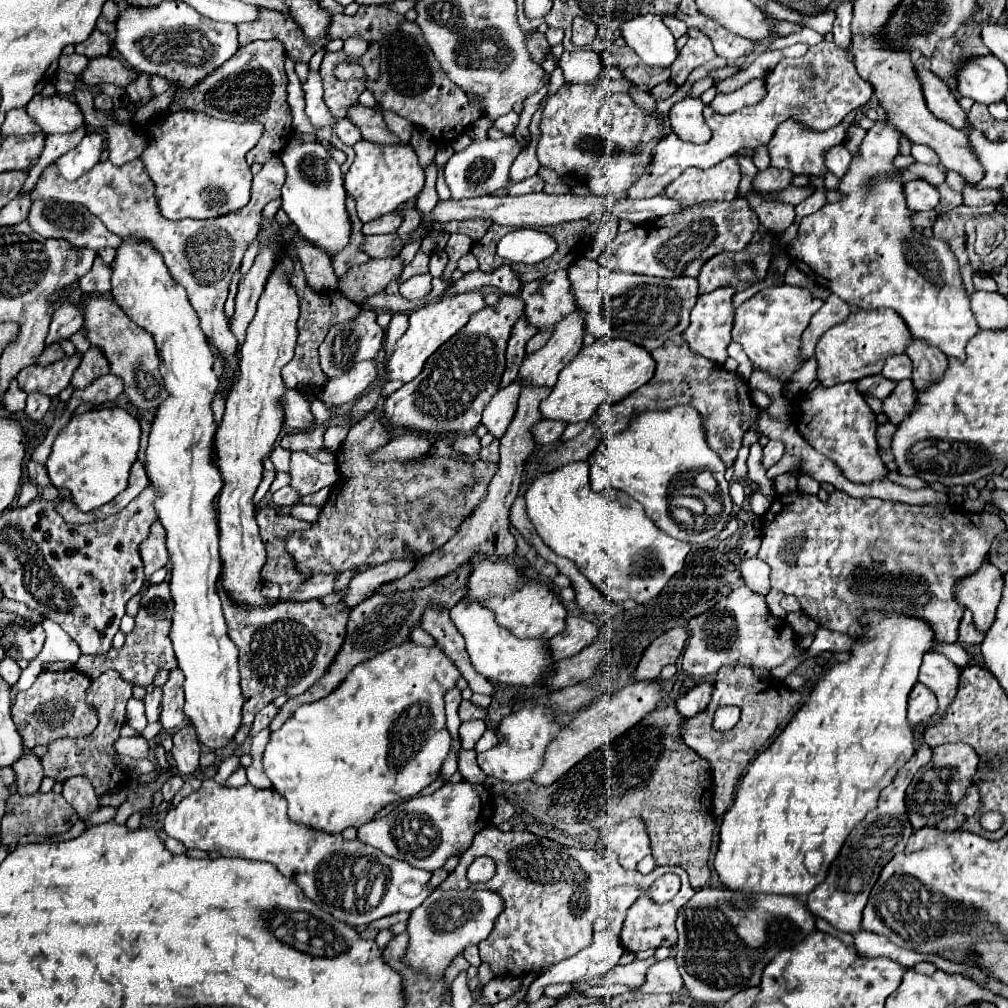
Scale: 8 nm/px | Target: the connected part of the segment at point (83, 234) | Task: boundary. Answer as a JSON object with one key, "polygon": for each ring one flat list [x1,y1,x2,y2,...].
{"polygon":[[36,199,30,207,30,213,26,217,26,221,30,223,30,227,40,233,42,237,62,237,66,241,70,241,74,247,88,247,88,249,102,249,102,247,118,247,120,245,120,237,110,233,106,229,106,225,94,217,84,205,78,203,66,203,66,201,46,201,46,199]]}

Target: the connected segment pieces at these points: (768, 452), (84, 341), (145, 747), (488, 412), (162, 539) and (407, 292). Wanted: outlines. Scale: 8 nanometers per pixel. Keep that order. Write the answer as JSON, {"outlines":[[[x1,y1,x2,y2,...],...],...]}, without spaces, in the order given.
{"outlines":[[[768,441,768,445,762,449,762,465,764,469,770,469,774,463,778,463,784,455,784,445,780,441]],[[82,327,78,333,74,333,74,337,70,337,70,341,76,345,76,349,80,351,80,353,86,353,88,349,90,349,90,341,88,341,88,337,86,337,86,329]],[[142,735,134,737,120,737,114,745,120,755,130,755,136,759,148,759,150,757,150,745]],[[518,379,512,381,510,385,506,385,506,387,500,387,482,413,482,423,498,439,504,435,506,427,510,425,510,421,514,417,520,389,522,389,522,385,520,385]],[[154,523,152,525,150,537,140,545,140,557,144,561,146,577,150,577,154,571,162,569,168,563,166,529,162,529,162,523]],[[430,273,416,275,416,277,400,283,400,293,402,293,402,297,406,297,406,299,418,299,418,297,430,293,430,289,432,289,432,287,430,287,430,281,432,281]]]}

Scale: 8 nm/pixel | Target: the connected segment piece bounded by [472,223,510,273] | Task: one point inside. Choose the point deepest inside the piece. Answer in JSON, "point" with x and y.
{"point":[485,250]}

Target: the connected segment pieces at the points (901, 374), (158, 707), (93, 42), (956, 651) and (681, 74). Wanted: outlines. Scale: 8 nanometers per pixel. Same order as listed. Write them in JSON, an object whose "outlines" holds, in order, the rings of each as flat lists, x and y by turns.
{"outlines":[[[898,355,898,357,890,357,882,369,882,375,892,379,892,381,902,381,902,379,910,379,912,377,912,361,906,355]],[[154,687,152,693,146,693,146,697,142,699,146,705,146,717,148,721,158,721,158,713,162,711,162,689]],[[94,31,84,43,76,45,76,53,86,55,86,57,98,57,98,55,108,55,110,53,110,37,102,31]],[[932,641,932,649,934,651,938,651,938,653,944,653,950,661,954,661,958,667,964,667,964,665,968,665,970,663,970,655,962,649,962,645,958,645,958,643,954,643,954,645,946,645,946,643,942,643,942,641]],[[690,29,688,31,688,43,680,49,678,59,670,65,672,81,682,85,692,69,704,65,706,61,710,61,714,57,716,57,716,51,712,47,712,41,704,33]]]}

